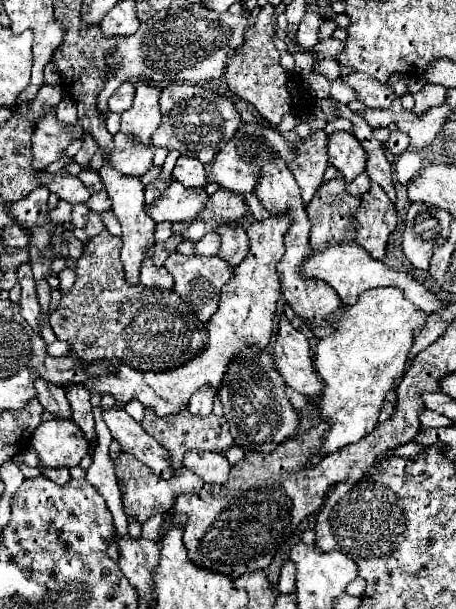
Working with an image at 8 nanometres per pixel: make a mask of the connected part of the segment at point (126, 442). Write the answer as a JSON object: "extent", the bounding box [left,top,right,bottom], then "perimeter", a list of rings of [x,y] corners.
{"extent":[103,409,175,477],"perimeter":[[[105,409],[103,421],[107,423],[113,439],[121,445],[125,453],[131,453],[141,463],[151,467],[161,477],[171,477],[175,471],[169,467],[167,451],[157,445],[153,437],[149,437],[143,427],[125,411],[125,409]]]}

